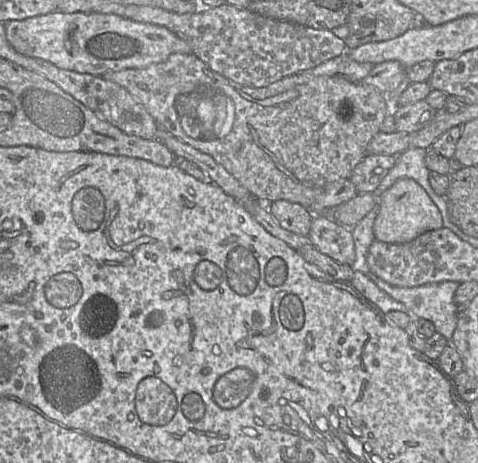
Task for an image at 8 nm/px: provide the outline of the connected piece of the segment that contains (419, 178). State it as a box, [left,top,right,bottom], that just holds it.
[373,147,462,234]

